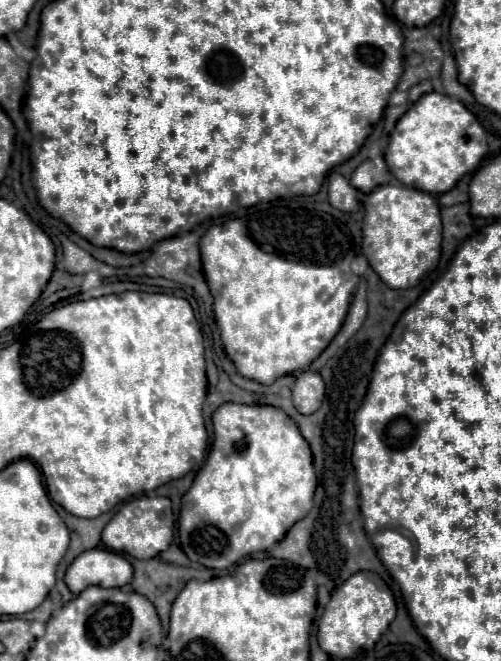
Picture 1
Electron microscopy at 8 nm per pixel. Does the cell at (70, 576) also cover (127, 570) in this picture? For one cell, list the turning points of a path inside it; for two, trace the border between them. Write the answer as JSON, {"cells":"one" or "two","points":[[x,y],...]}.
{"cells":"one","points":[[99,569],[116,560]]}

